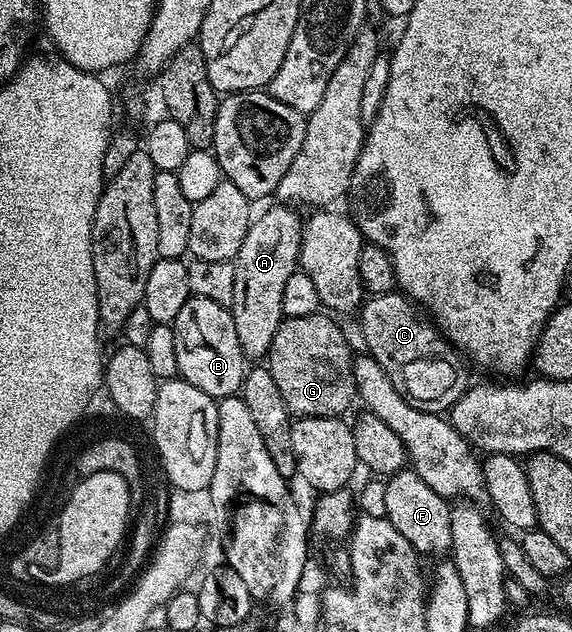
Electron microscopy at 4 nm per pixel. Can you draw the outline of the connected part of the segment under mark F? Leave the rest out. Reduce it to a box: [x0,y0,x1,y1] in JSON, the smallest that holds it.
[385,467,452,554]

